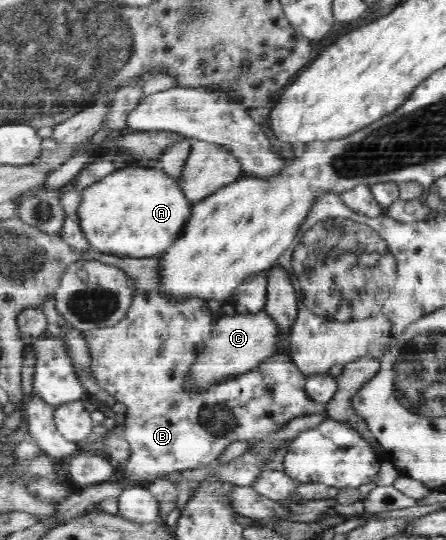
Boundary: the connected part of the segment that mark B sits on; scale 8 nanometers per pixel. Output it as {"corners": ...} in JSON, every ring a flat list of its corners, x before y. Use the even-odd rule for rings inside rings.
{"corners":[[144,293,133,295,131,304,129,304,129,310,127,310,125,318,121,322,109,328,93,329,83,334,87,346,87,353,89,353,90,372,92,372,96,382,101,386,103,392,107,392,109,396,115,398,116,402,121,402,121,404,125,404,127,407,125,415,127,416,128,426,123,437,131,446,131,449,133,449,133,454,131,454,129,462,120,468,122,472,119,475,119,488,122,488,122,492,127,492,129,488,148,489,157,480,171,481,173,476,183,474,183,472,203,470,203,468,213,465,217,458,233,442,247,441,251,448,261,437,277,431,277,428,283,428,290,420,296,419,297,417,320,415,329,418,327,416,326,405,315,404,313,401,307,399,305,389,303,389,306,378,297,371,295,363,287,363,285,359,274,358,274,356,268,358,263,366,251,374,241,375,240,378,233,379,231,382,221,383,220,386,213,387,208,394,187,395,186,392,185,394,181,394,181,380,183,380,189,368,193,366,194,360,197,360,197,355,202,348,201,336,207,336,209,328,211,328,211,316,207,314,207,320,205,320,205,314,201,314,201,302,187,302,183,306,175,307,169,306,169,303,162,302,161,298,158,298,158,294,149,295]]}

